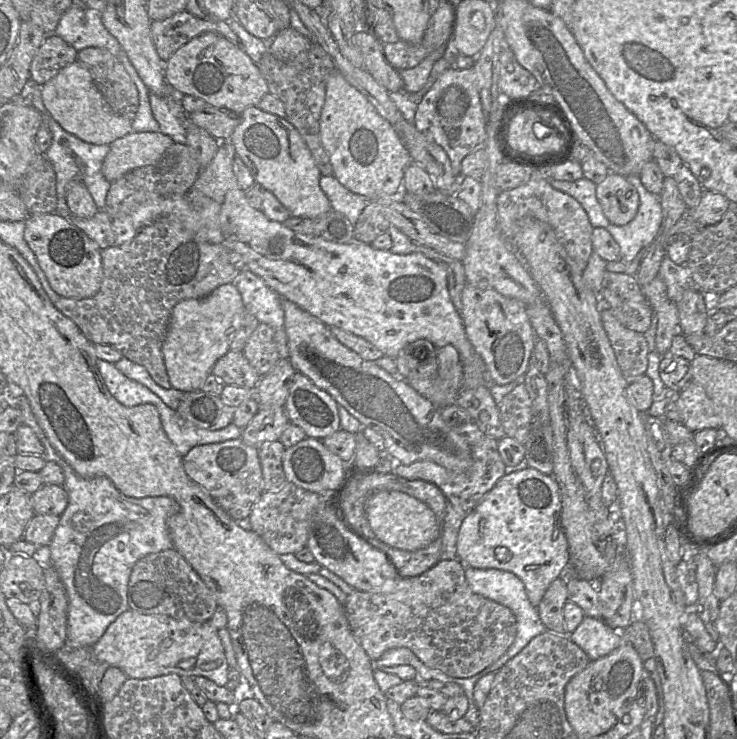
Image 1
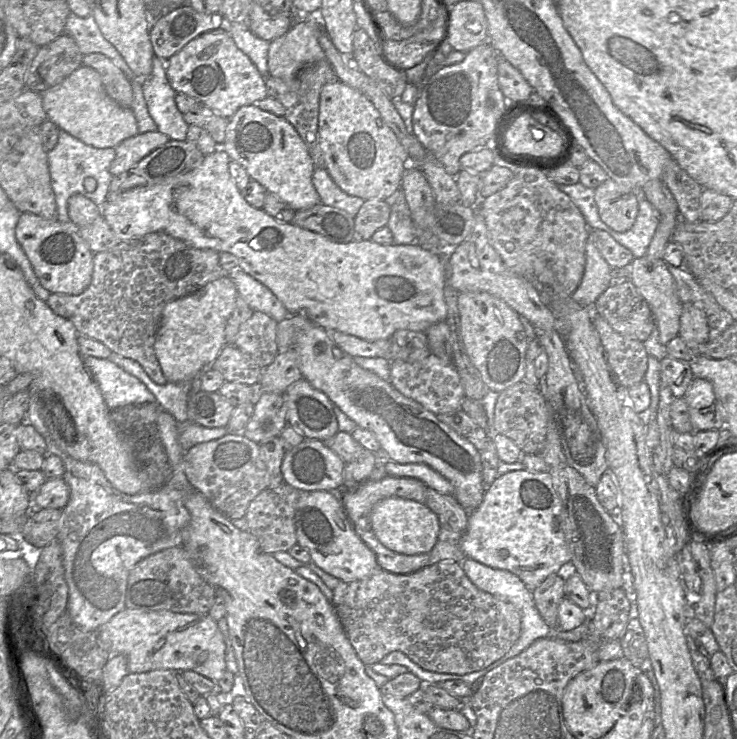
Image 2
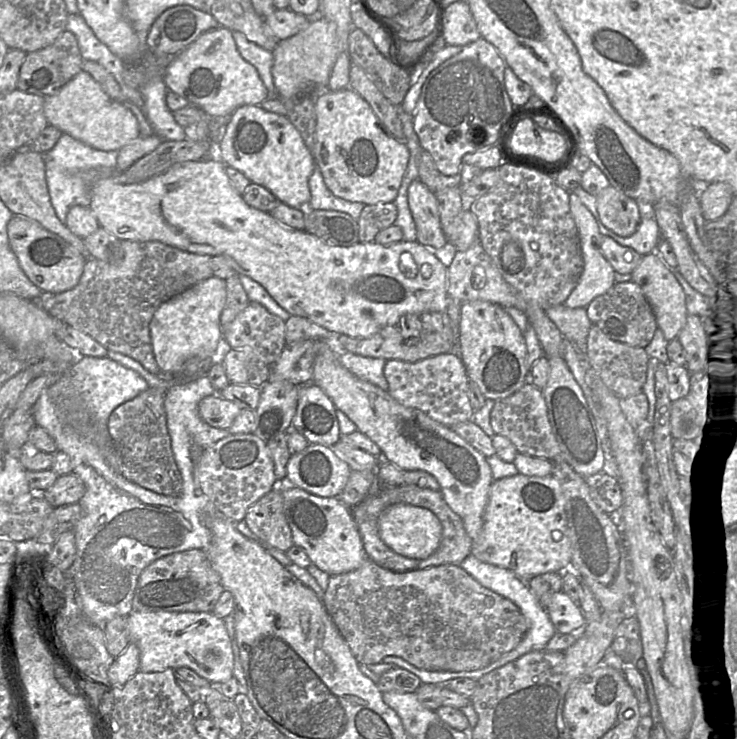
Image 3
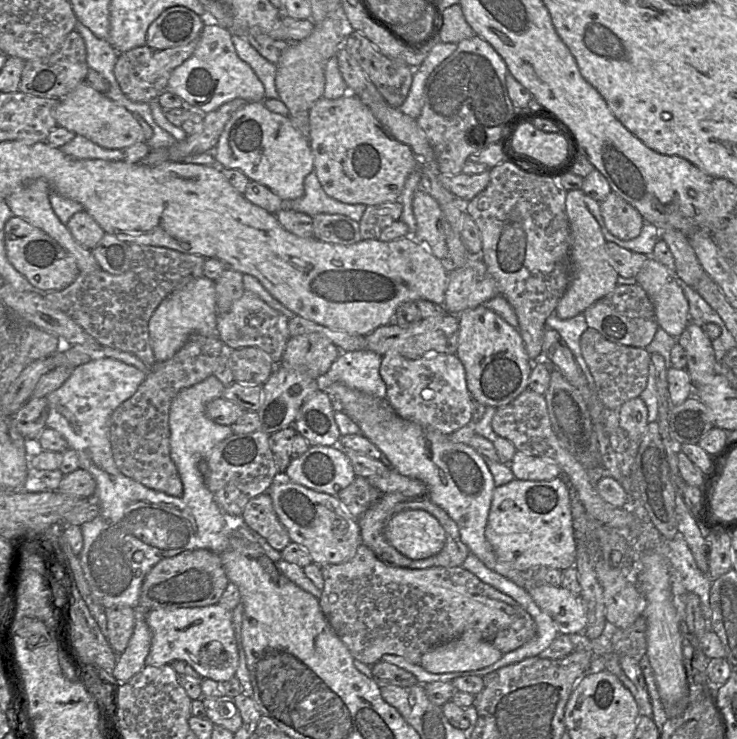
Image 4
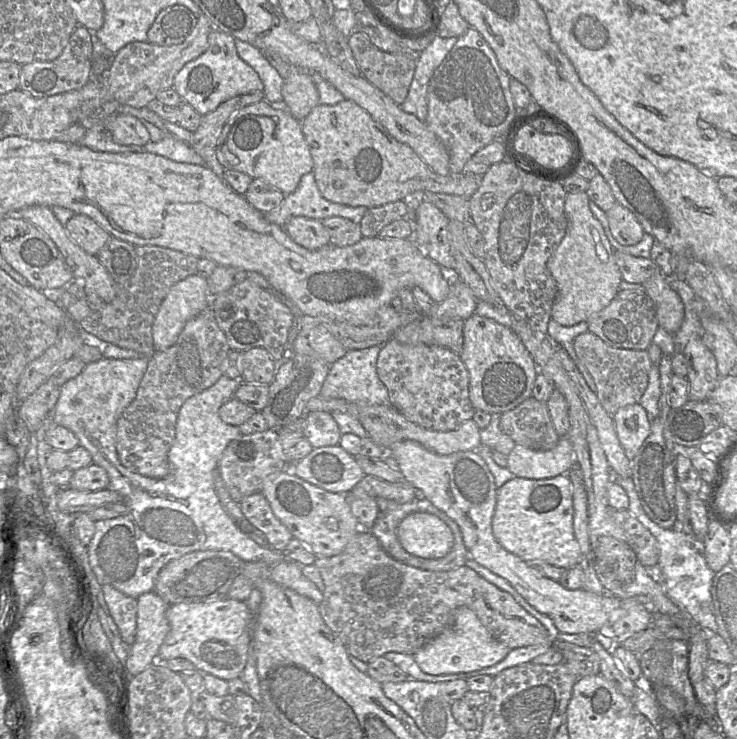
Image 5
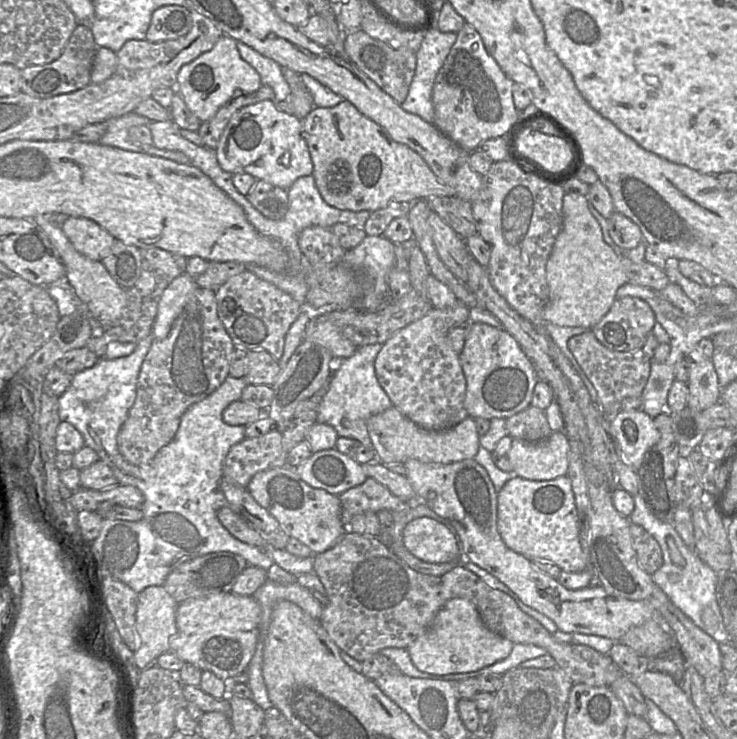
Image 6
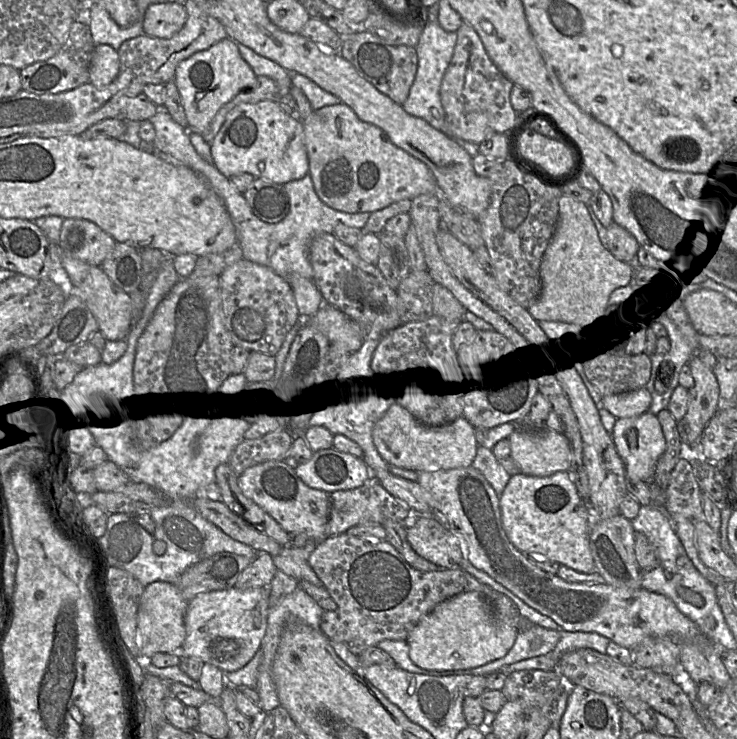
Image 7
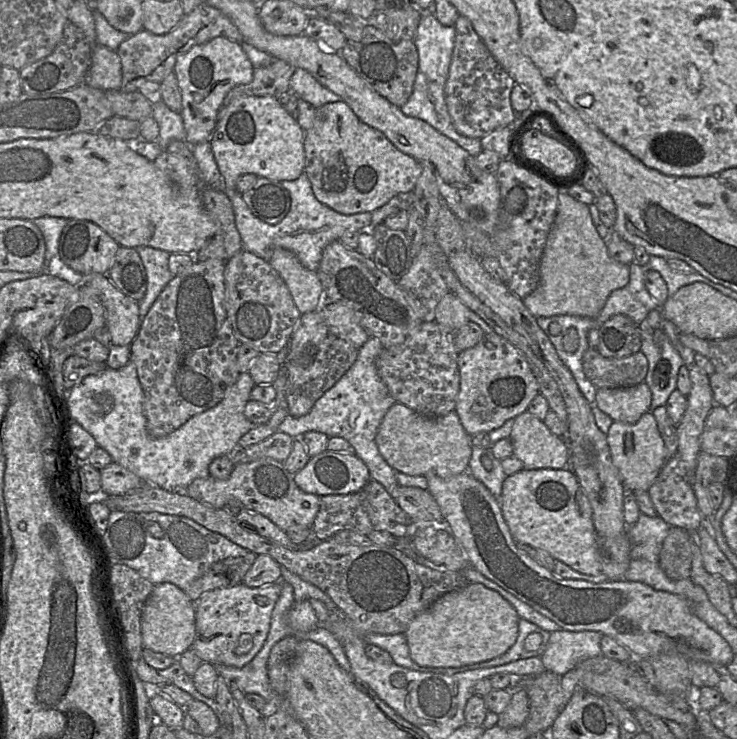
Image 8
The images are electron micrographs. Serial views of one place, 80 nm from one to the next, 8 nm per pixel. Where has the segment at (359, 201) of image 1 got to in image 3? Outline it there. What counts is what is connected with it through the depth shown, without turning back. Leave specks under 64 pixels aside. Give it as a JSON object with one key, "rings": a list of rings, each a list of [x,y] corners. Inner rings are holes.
{"rings":[[[316,164],[308,184],[311,194],[308,203],[309,209],[340,211],[347,213],[354,220],[358,220],[365,205],[361,202],[346,201],[333,195],[325,185],[321,170]]]}

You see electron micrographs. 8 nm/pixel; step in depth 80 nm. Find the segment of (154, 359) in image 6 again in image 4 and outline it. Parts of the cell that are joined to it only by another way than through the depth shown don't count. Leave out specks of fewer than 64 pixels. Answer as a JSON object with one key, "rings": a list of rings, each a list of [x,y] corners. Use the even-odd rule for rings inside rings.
{"rings":[[[191,334],[172,358],[164,362],[156,361],[136,393],[112,413],[110,443],[115,464],[122,474],[152,490],[175,497],[182,495],[182,481],[170,456],[171,403],[182,389],[213,375],[224,345],[217,335]]]}

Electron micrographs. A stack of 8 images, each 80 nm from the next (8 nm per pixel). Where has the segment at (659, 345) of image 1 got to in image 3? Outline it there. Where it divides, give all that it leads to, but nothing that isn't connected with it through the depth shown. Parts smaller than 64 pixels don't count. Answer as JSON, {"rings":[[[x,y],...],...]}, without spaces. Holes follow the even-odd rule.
{"rings":[[[649,253],[641,257],[637,267],[631,273],[632,281],[639,285],[654,313],[656,324],[667,341],[677,338],[687,318],[685,294],[661,257],[656,253]]]}

